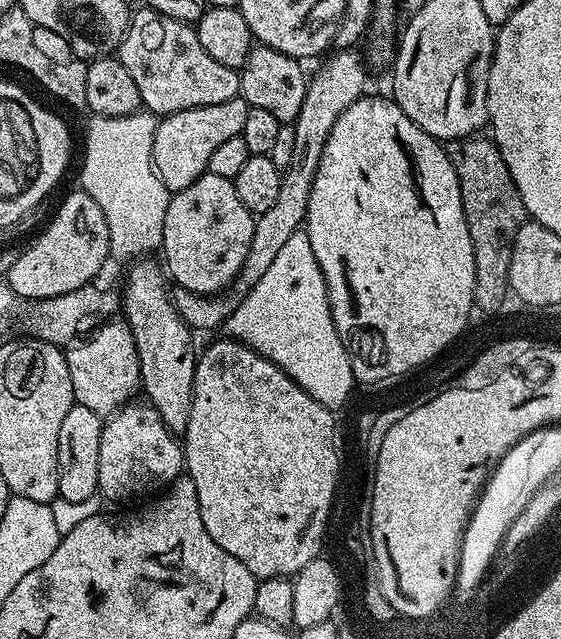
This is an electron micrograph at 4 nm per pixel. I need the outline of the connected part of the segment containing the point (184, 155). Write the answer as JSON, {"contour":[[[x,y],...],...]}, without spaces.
{"contour":[[[242,96],[228,99],[228,103],[212,103],[212,107],[188,107],[188,111],[165,114],[154,126],[152,139],[152,163],[160,183],[171,194],[192,187],[196,179],[208,172],[208,159],[212,151],[227,139],[242,136],[248,119],[250,104]]]}

